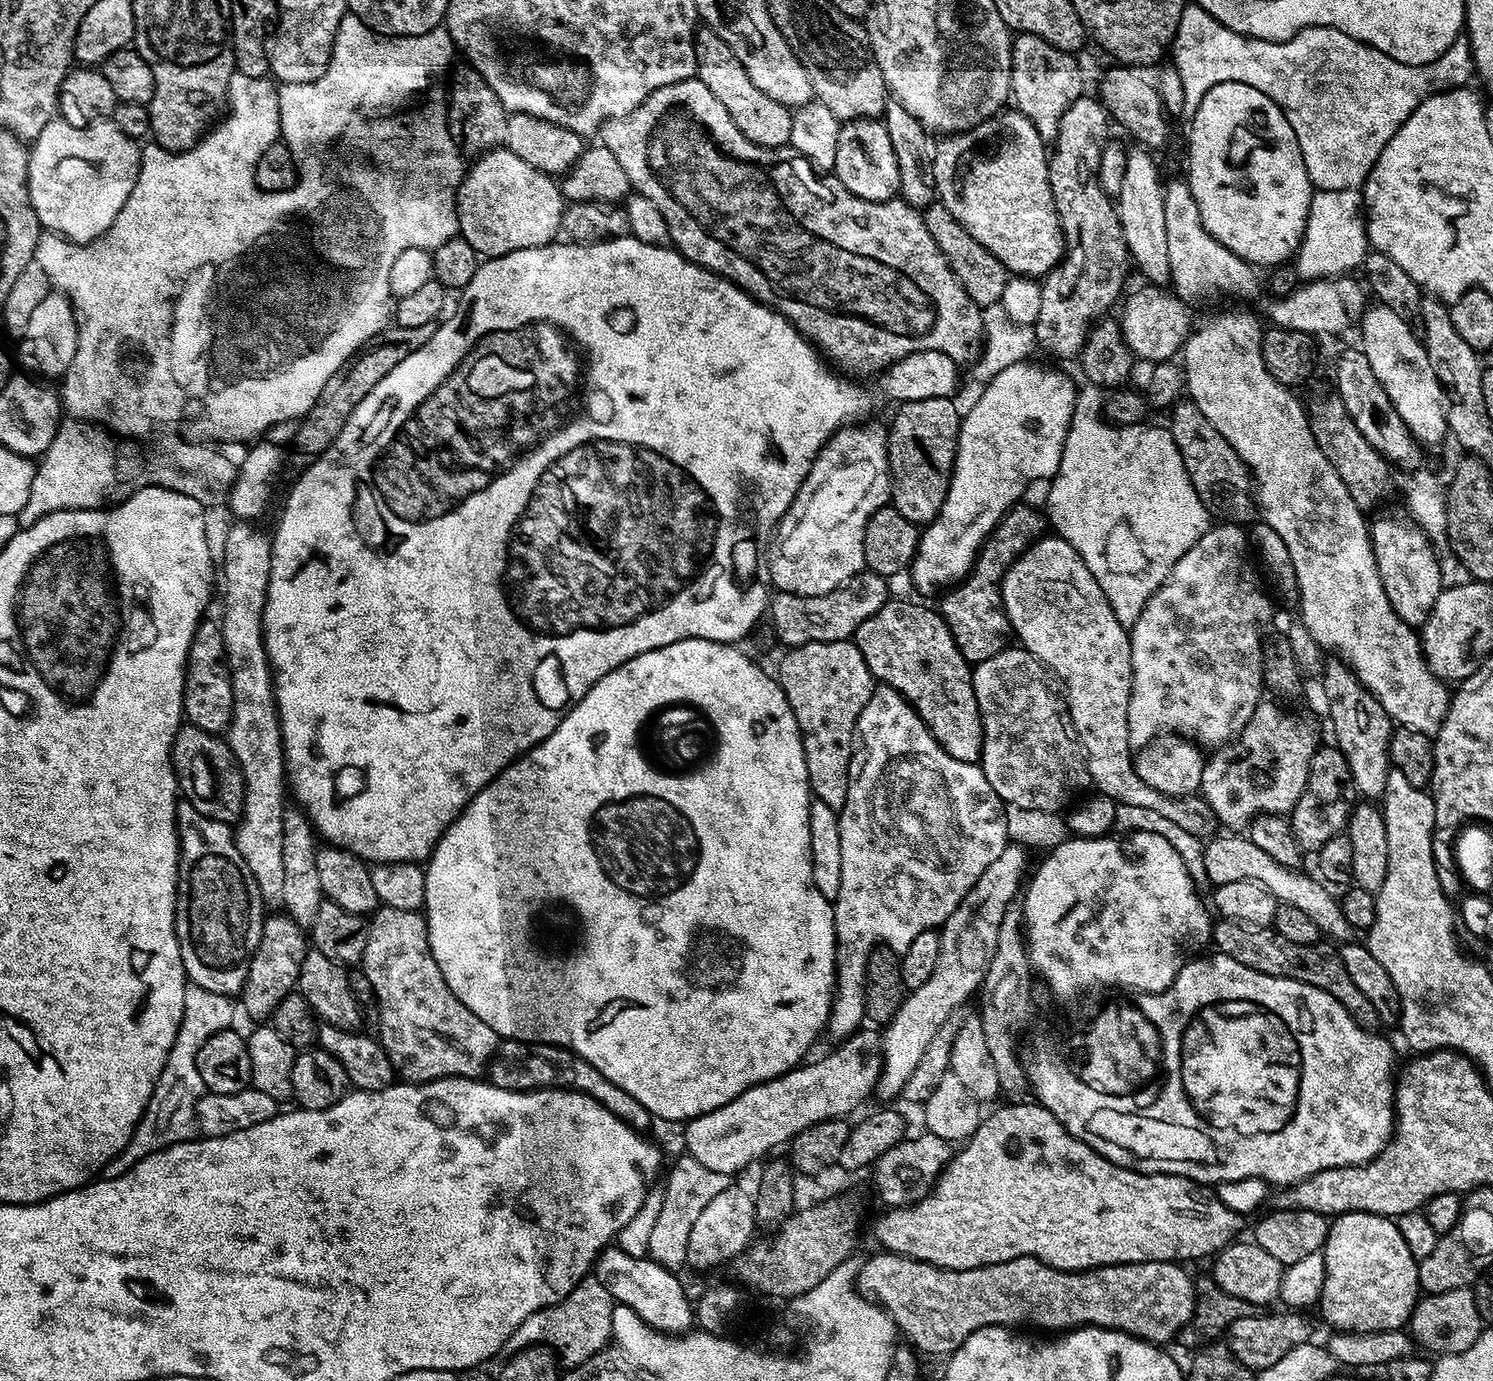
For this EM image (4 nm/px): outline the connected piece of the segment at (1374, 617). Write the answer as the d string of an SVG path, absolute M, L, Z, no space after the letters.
M1220 312L1195 325L1182 347L1182 367L1187 395L1210 418L1210 426L1238 450L1254 481L1254 499L1261 521L1273 528L1286 548L1294 566L1300 621L1325 651L1332 650L1349 665L1357 678L1376 696L1386 714L1401 728L1413 728L1435 737L1450 703L1450 688L1428 668L1419 635L1413 625L1398 618L1386 598L1382 578L1372 549L1370 524L1350 498L1346 482L1338 478L1332 463L1322 454L1308 425L1303 403L1296 401L1291 387L1279 384L1270 374L1262 354L1262 327L1248 312Z

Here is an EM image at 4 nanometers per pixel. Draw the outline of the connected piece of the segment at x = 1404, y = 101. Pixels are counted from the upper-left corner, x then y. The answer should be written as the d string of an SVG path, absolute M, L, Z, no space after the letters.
M1190 2L1182 10L1176 37L1172 39L1170 60L1182 82L1182 112L1188 118L1198 110L1198 102L1206 98L1206 90L1222 82L1242 82L1254 86L1254 90L1262 90L1262 94L1286 114L1286 122L1294 126L1294 138L1298 138L1302 162L1306 162L1306 174L1316 190L1363 189L1370 170L1378 162L1382 150L1386 150L1386 142L1394 138L1402 122L1418 110L1421 102L1439 92L1465 87L1468 79L1474 76L1472 48L1464 34L1441 56L1434 58L1434 62L1407 64L1333 28L1303 28L1289 40L1254 40L1222 26L1222 22L1215 20L1199 2Z

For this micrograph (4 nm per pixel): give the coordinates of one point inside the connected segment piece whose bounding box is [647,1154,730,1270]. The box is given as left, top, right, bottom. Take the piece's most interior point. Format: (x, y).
(689, 1187)

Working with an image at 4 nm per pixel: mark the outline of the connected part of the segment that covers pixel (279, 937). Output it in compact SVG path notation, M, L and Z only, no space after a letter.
M269 915L262 926L262 938L250 958L250 970L246 970L246 982L238 993L243 1015L245 1012L254 1020L252 1022L267 1021L278 1006L278 1002L282 1002L282 998L286 998L286 994L290 994L297 987L299 968L309 949L310 940L305 929L292 921L291 916Z

